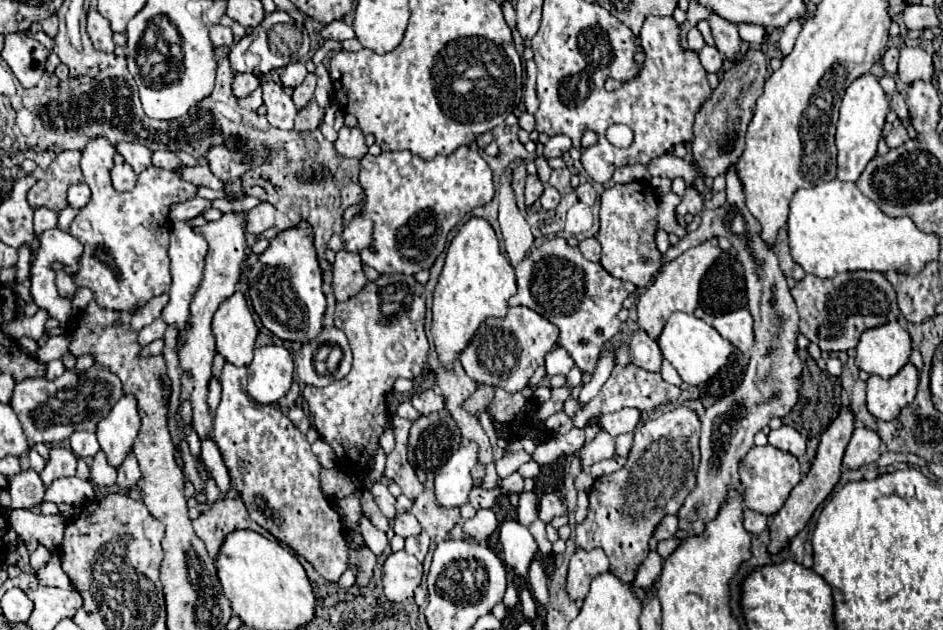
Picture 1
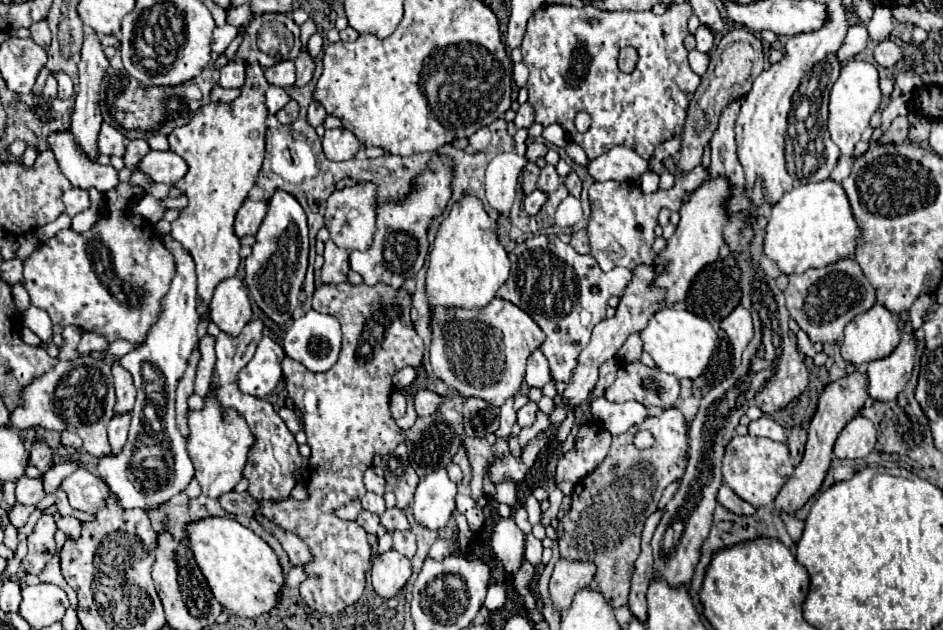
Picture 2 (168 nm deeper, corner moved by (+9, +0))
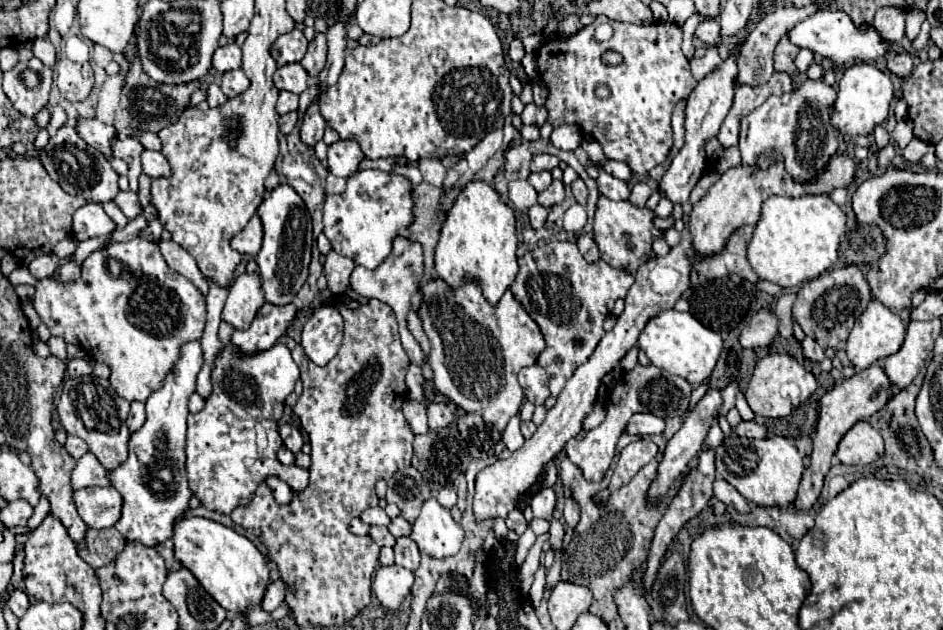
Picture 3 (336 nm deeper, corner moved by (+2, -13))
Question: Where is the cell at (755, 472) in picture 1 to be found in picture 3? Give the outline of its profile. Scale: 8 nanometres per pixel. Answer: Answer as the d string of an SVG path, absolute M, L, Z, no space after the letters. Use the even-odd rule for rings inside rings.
M727 437L715 451L717 477L731 483L749 503L755 505L791 505L803 473L803 457L785 437L767 441L747 437Z

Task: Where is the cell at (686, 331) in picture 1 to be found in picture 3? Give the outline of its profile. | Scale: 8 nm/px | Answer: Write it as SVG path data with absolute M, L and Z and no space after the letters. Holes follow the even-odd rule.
M669 309L647 323L647 329L643 329L643 333L639 335L639 349L647 353L649 361L655 367L671 375L679 375L687 379L693 387L697 387L705 383L713 373L723 349L723 339L721 335L703 327L691 313L679 313L675 309Z

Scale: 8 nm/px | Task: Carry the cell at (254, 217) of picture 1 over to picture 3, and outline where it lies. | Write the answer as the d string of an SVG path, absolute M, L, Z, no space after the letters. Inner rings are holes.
M257 215L249 219L241 233L231 239L231 247L243 255L257 255L263 243L263 223Z

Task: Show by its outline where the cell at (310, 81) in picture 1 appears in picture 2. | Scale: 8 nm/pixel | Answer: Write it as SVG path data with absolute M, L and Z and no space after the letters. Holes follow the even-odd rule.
M302 48L294 62L296 62L296 86L308 84L314 74L314 58L308 54L306 48Z

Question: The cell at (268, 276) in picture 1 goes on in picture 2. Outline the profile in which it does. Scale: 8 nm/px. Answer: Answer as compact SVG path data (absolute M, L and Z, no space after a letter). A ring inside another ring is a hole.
M276 190L268 200L268 212L256 234L252 254L246 258L246 278L244 278L254 302L274 322L284 324L286 320L292 318L294 308L300 306L298 296L302 292L306 266L308 266L306 214L292 194Z

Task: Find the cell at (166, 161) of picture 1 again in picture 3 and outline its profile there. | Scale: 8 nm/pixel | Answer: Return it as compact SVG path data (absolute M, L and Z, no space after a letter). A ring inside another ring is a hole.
M119 135L115 139L115 157L127 161L129 165L129 189L131 191L137 191L137 181L139 181L139 175L141 175L141 153L145 151L145 147L137 141L137 139L131 139L131 137L123 137Z

